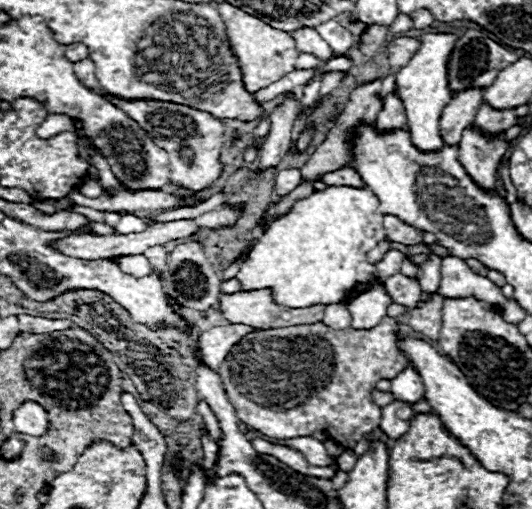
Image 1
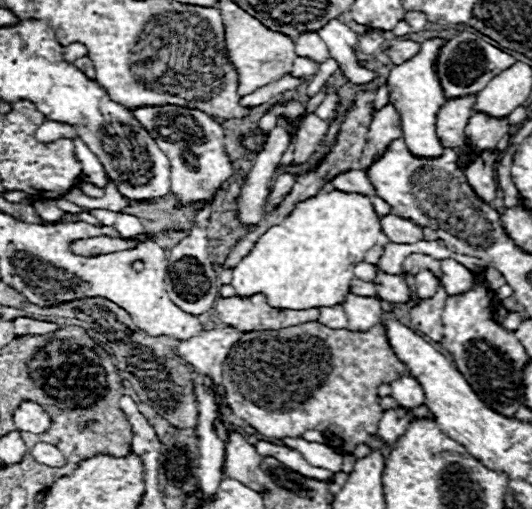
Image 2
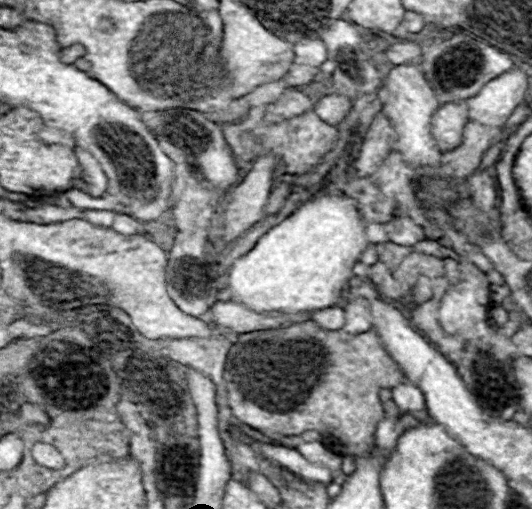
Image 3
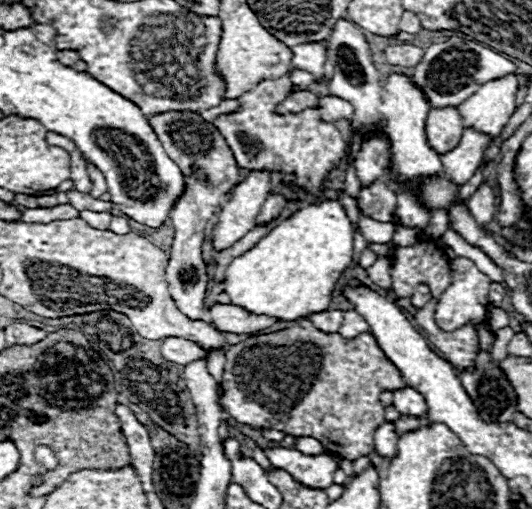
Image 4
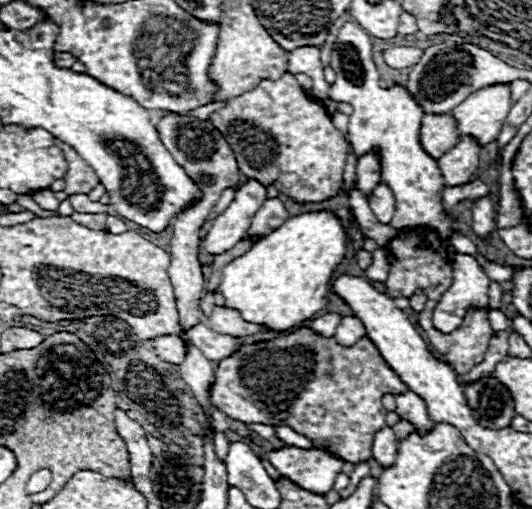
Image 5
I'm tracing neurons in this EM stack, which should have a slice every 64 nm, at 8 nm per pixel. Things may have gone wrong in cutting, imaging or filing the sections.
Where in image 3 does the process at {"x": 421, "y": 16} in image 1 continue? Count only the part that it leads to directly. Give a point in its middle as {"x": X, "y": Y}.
{"x": 412, "y": 23}

